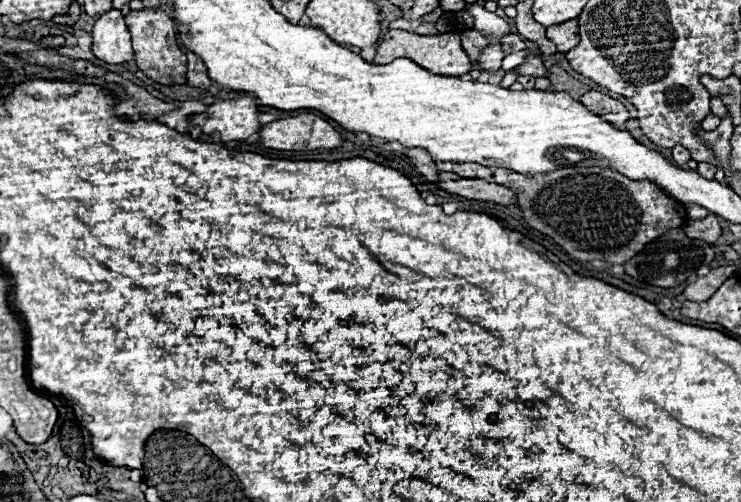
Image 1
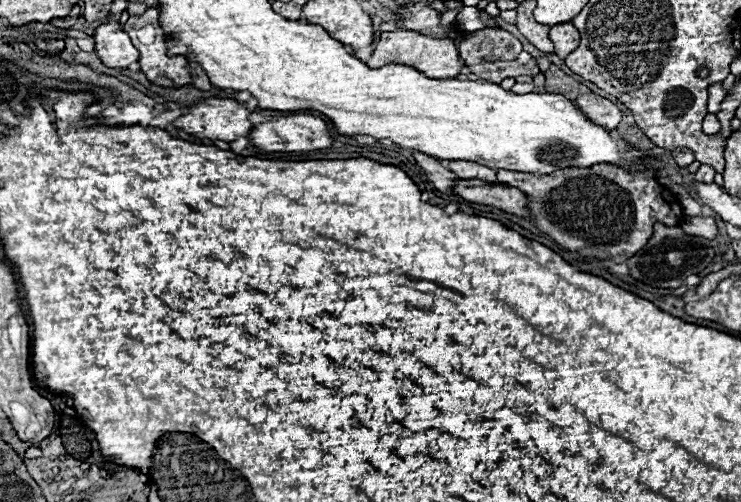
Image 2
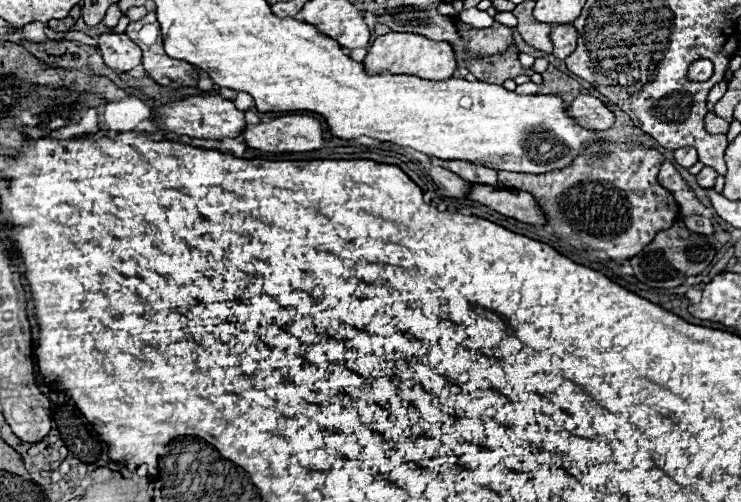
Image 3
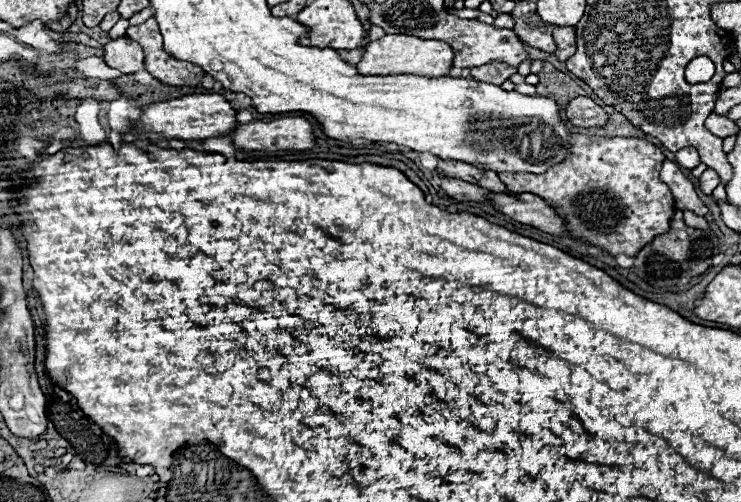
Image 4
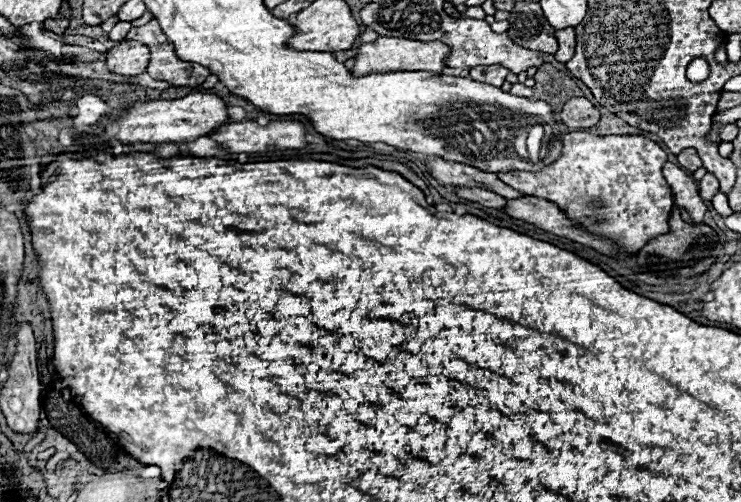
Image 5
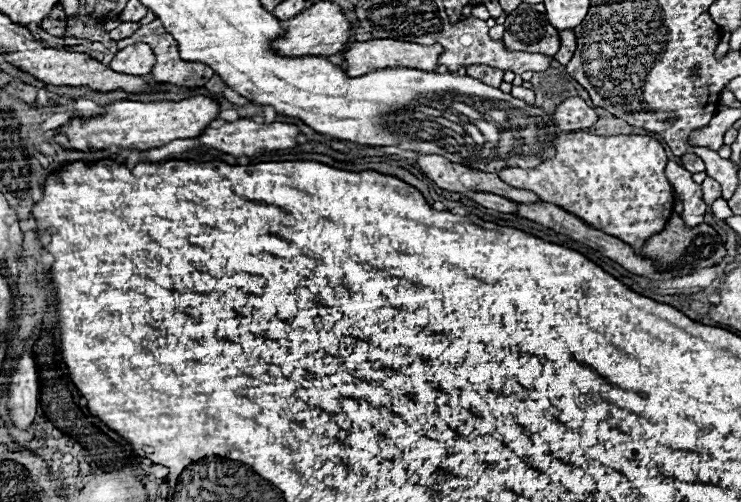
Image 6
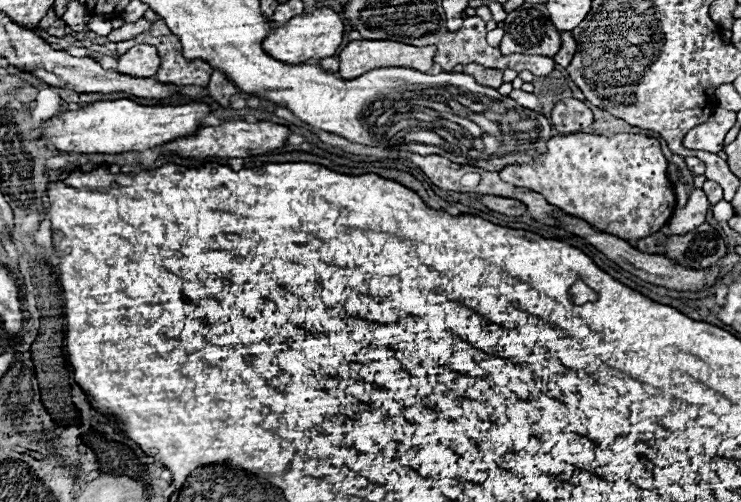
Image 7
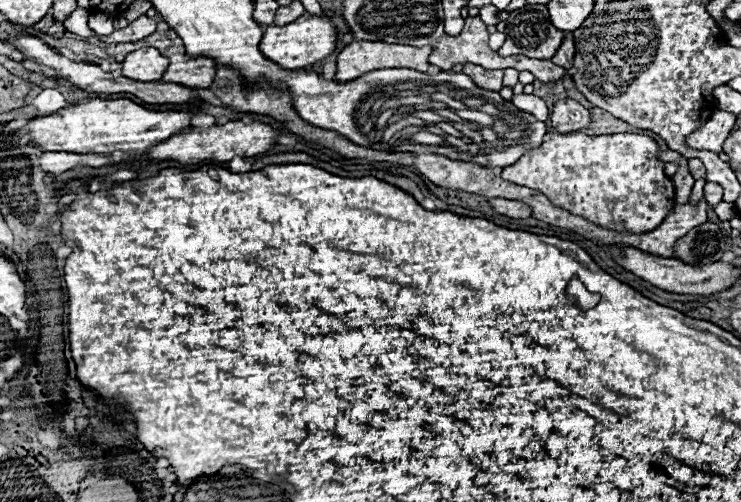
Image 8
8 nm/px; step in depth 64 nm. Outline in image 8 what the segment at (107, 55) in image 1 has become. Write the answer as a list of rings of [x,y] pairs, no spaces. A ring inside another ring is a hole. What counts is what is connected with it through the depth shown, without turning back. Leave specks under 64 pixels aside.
[[[140,48],[130,52],[122,62],[122,76],[134,80],[160,80],[168,60],[156,48]]]

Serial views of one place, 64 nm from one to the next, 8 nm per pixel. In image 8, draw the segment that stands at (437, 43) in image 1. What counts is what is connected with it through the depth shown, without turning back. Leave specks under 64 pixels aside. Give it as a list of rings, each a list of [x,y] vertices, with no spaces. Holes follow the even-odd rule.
[[[358,40],[348,44],[338,54],[336,80],[354,80],[364,72],[372,72],[378,68],[412,68],[418,72],[428,72],[430,50],[430,46],[414,48],[404,44]]]

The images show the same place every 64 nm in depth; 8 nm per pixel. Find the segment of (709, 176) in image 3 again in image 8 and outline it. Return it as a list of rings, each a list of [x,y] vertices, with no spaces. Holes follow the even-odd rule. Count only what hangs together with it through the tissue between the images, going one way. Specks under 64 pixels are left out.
[[[706,182],[706,186],[704,186],[704,196],[706,196],[706,200],[708,200],[710,206],[716,206],[718,202],[722,202],[722,188],[720,188],[720,184]]]

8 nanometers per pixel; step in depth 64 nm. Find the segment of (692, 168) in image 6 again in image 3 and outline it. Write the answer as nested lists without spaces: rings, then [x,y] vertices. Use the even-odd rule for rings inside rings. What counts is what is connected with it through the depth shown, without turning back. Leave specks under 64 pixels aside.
[[[678,148],[674,150],[674,160],[684,166],[684,168],[690,168],[692,164],[698,162],[698,154],[694,152],[694,148]]]

